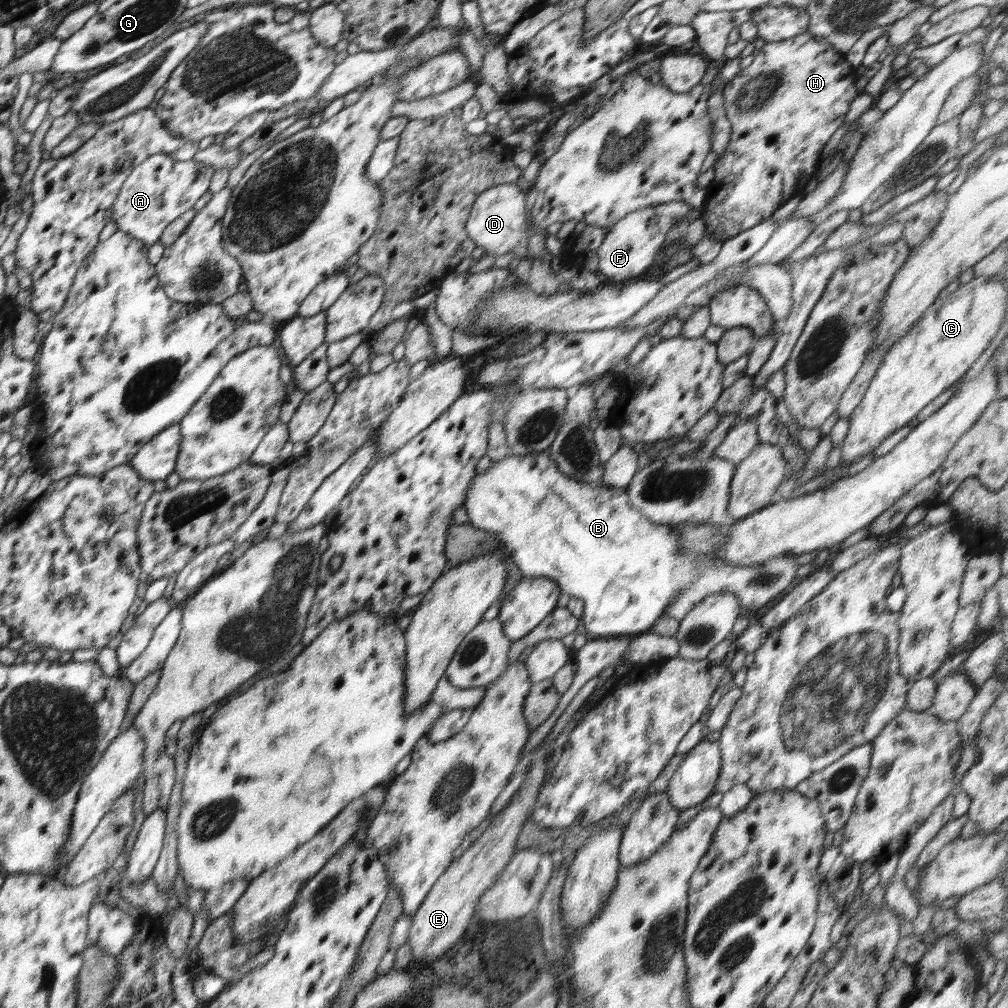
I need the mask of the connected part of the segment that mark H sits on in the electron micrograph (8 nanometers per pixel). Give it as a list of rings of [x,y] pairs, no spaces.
[[[808,31],[792,38],[781,40],[778,42],[766,43],[760,50],[756,50],[754,53],[754,60],[750,63],[750,66],[741,68],[740,72],[734,76],[731,82],[726,84],[723,89],[724,111],[726,112],[726,119],[730,123],[732,128],[732,136],[730,136],[730,142],[728,143],[728,150],[726,154],[722,156],[720,160],[716,160],[712,167],[713,179],[709,182],[706,189],[706,197],[704,203],[701,205],[701,218],[705,218],[706,233],[712,239],[718,241],[726,241],[732,236],[737,236],[738,233],[745,232],[750,228],[756,226],[756,224],[768,220],[773,212],[781,207],[787,200],[797,194],[801,194],[804,190],[804,186],[816,177],[819,169],[825,162],[823,148],[831,136],[844,124],[844,118],[849,112],[852,102],[859,96],[859,92],[856,90],[855,83],[858,78],[857,67],[850,66],[845,58],[844,52],[838,52],[827,40],[816,39],[809,34]]]

